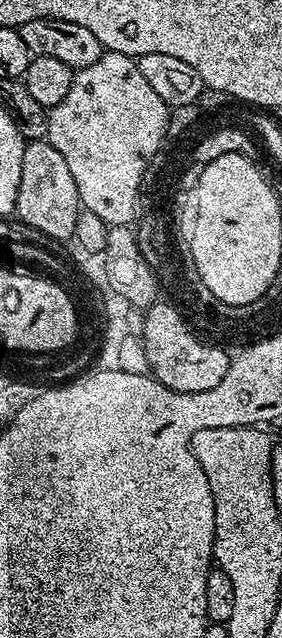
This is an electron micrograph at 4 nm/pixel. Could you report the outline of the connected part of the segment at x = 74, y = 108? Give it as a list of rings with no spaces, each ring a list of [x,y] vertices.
[[[104,52],[98,63],[82,67],[72,74],[70,91],[66,99],[58,103],[48,114],[48,135],[46,140],[66,159],[70,175],[74,175],[74,187],[78,187],[80,204],[84,209],[94,211],[98,219],[107,225],[132,225],[136,217],[136,196],[144,185],[144,173],[148,162],[159,149],[167,133],[170,106],[159,97],[138,71],[135,60],[121,53]]]

